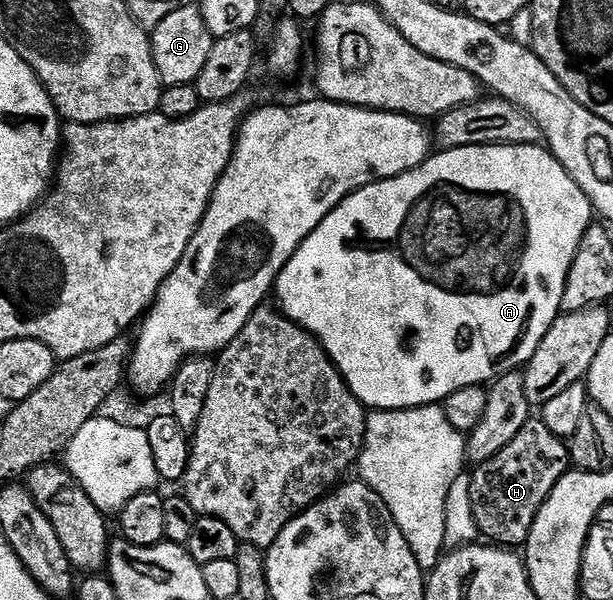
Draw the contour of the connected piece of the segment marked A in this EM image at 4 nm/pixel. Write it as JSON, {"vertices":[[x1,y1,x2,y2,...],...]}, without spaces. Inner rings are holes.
{"vertices":[[482,144,481,146,465,146,464,148,448,148,446,150,436,151,428,156,427,161,420,168,409,170,400,176,394,176,388,180,377,180,366,184,364,188,358,188,351,195,346,196,335,209,321,222,321,226,317,226,317,230,313,230,313,234,309,234,309,238,303,245,295,251,295,256,283,268,283,273,279,275,277,281,277,296,279,292,279,300,281,310,290,320,294,320,296,324,300,324,302,328,306,328,323,343,323,348,330,354,331,360,338,366,340,374,347,379,347,384,360,402,371,410,394,410,397,408,424,408,427,404,436,406,442,405,444,400,448,400,457,390,468,388,469,386,487,386,492,382,504,376,506,372,514,372,528,365,534,355,537,354,538,347,541,346,542,340,549,330,555,325,561,313,564,311,563,299,565,298,565,290,567,289,567,279,571,273,571,267,575,261,575,256,579,252,579,247,583,244,583,236,593,223,593,205,591,197,583,191,581,187,571,175,565,170,565,166,552,156,546,147,536,146,533,144]]}

